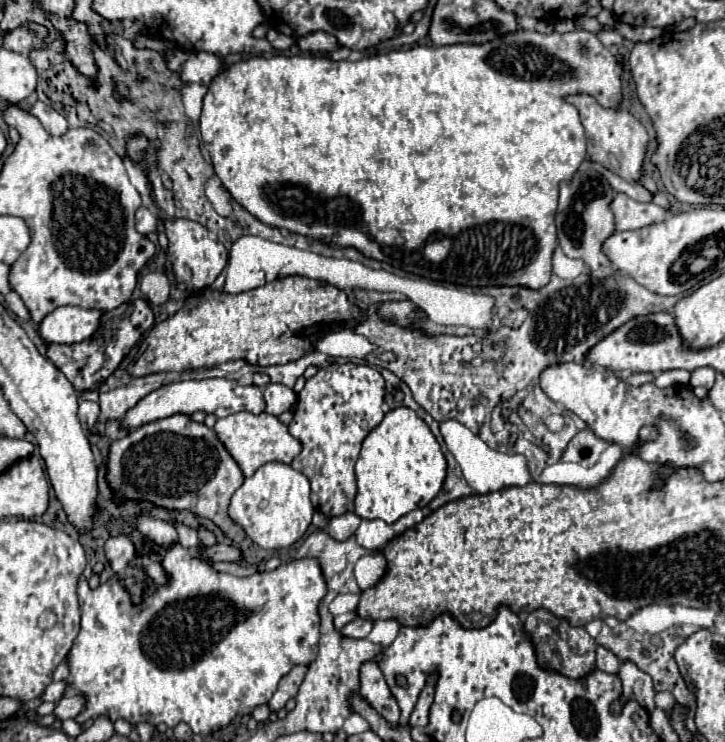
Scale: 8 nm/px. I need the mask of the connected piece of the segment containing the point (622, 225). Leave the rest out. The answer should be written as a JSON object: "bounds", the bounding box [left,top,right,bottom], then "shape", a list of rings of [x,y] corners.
{"bounds":[610,193,666,231],"shape":[[[616,193],[614,201],[610,203],[616,219],[616,231],[640,229],[658,221],[666,219],[666,211],[654,203],[640,203],[624,193]]]}

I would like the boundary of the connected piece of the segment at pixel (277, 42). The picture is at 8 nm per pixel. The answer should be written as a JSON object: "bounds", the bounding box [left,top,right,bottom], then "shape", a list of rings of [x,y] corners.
{"bounds":[266,29,294,51],"shape":[[[270,29],[268,35],[266,35],[266,39],[268,39],[271,46],[274,47],[274,49],[278,49],[278,51],[284,51],[284,49],[288,49],[288,47],[294,43],[292,37],[286,37],[286,35],[278,33],[276,29]]]}

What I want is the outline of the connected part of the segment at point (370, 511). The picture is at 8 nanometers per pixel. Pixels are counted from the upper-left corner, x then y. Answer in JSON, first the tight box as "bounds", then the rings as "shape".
{"bounds":[354,407,446,523],"shape":[[[396,407],[362,441],[356,477],[358,495],[354,513],[362,519],[396,523],[406,513],[426,507],[438,495],[446,477],[446,459],[428,425],[412,409]]]}

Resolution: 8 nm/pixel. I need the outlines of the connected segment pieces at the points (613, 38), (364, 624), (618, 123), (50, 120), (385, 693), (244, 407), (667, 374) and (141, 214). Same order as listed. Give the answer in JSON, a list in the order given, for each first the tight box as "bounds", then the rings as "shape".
[{"bounds":[598,31,624,47],"shape":[[[602,31],[602,33],[598,33],[598,39],[600,39],[606,47],[622,45],[622,41],[624,41],[624,37],[622,37],[620,33],[616,33],[616,31]]]},{"bounds":[342,617,374,639],"shape":[[[356,617],[352,623],[348,623],[346,627],[342,627],[342,635],[354,637],[354,639],[368,637],[368,633],[372,631],[372,627],[374,627],[374,621],[366,621],[362,617]]]},{"bounds":[566,93,648,183],"shape":[[[586,93],[570,95],[570,97],[566,97],[566,101],[572,103],[580,113],[580,121],[582,121],[584,133],[586,133],[588,157],[592,161],[604,165],[606,169],[614,171],[622,179],[636,183],[638,177],[642,175],[640,167],[642,167],[646,145],[648,145],[648,133],[646,133],[644,125],[636,117],[632,117],[626,109],[622,109],[622,107],[606,109],[592,95],[586,95]]]},{"bounds":[30,101,68,135],"shape":[[[36,101],[36,105],[30,109],[30,113],[34,117],[38,117],[38,121],[44,125],[44,129],[50,135],[64,135],[68,131],[68,121],[64,119],[64,115],[60,115],[58,111],[54,111],[50,105]]]},{"bounds":[360,661,398,725],"shape":[[[366,661],[366,665],[362,665],[360,669],[360,695],[392,725],[398,725],[398,703],[394,701],[382,671],[378,669],[376,661]]]},{"bounds":[124,379,264,429],"shape":[[[202,379],[202,381],[178,381],[164,385],[150,395],[146,395],[142,401],[136,403],[126,415],[124,415],[124,427],[138,429],[140,425],[146,425],[150,421],[158,421],[176,413],[192,415],[194,411],[206,411],[214,413],[216,417],[228,417],[232,413],[250,411],[250,413],[262,413],[264,411],[264,395],[262,389],[256,385],[242,387],[236,381],[230,379]]]},{"bounds":[656,369,690,387],"shape":[[[672,369],[672,371],[664,371],[656,377],[656,385],[658,387],[676,387],[676,385],[686,385],[690,381],[690,373],[686,369]]]},{"bounds":[136,207,158,235],"shape":[[[140,207],[136,211],[136,229],[138,229],[138,233],[148,235],[148,233],[156,231],[156,225],[158,225],[158,219],[156,219],[156,215],[150,213],[150,209]]]}]

